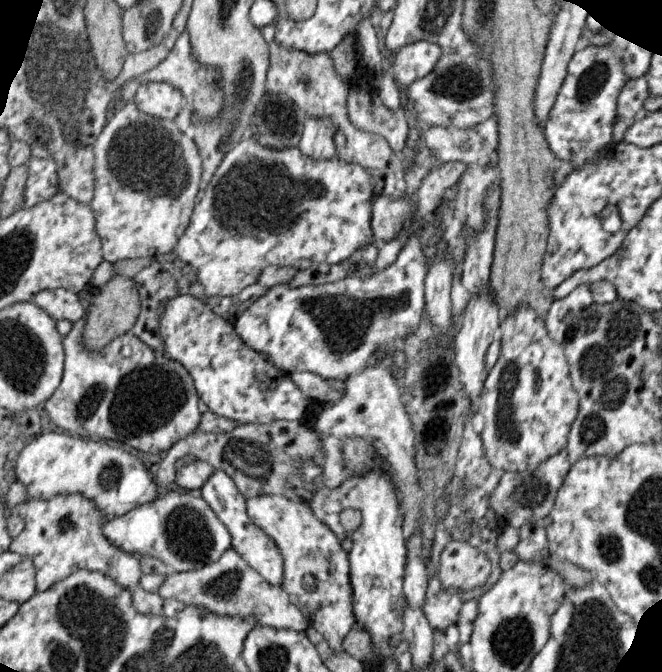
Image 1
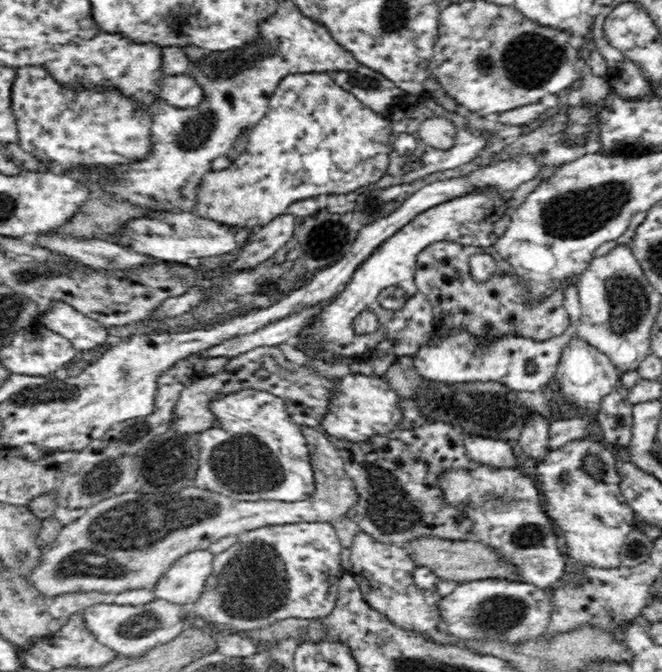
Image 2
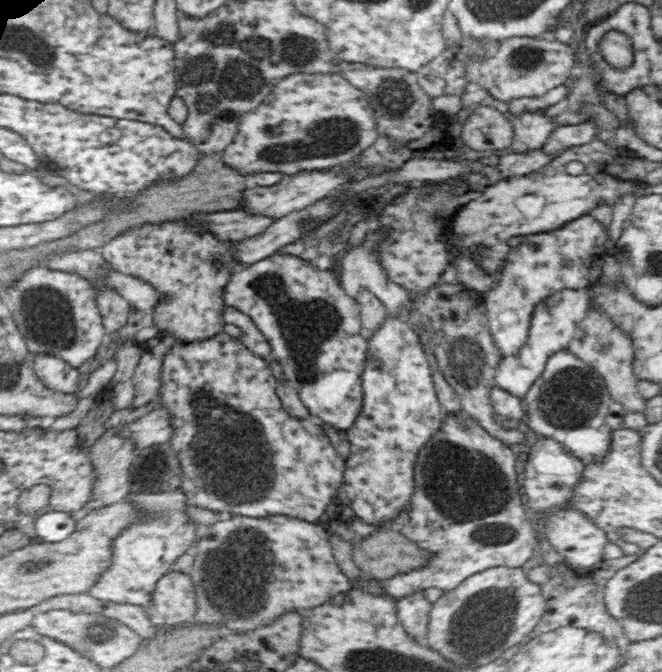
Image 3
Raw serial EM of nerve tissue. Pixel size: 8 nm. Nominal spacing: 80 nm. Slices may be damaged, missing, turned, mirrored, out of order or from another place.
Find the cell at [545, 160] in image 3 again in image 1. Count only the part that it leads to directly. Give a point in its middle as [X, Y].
[415, 586]

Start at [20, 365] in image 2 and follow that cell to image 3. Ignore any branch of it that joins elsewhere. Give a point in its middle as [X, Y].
[60, 376]

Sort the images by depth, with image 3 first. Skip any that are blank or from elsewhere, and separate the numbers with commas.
3, 1, 2

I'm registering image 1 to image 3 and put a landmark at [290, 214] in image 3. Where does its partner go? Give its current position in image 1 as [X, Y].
[456, 356]

